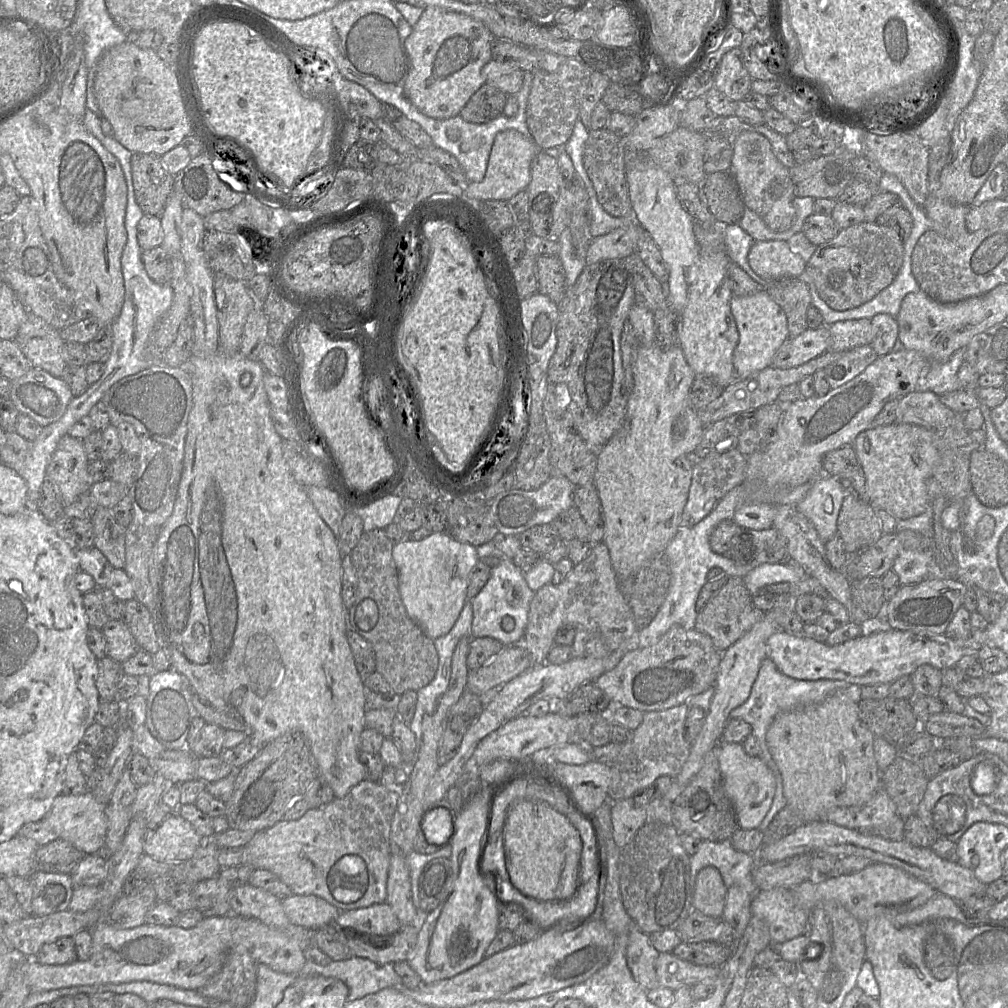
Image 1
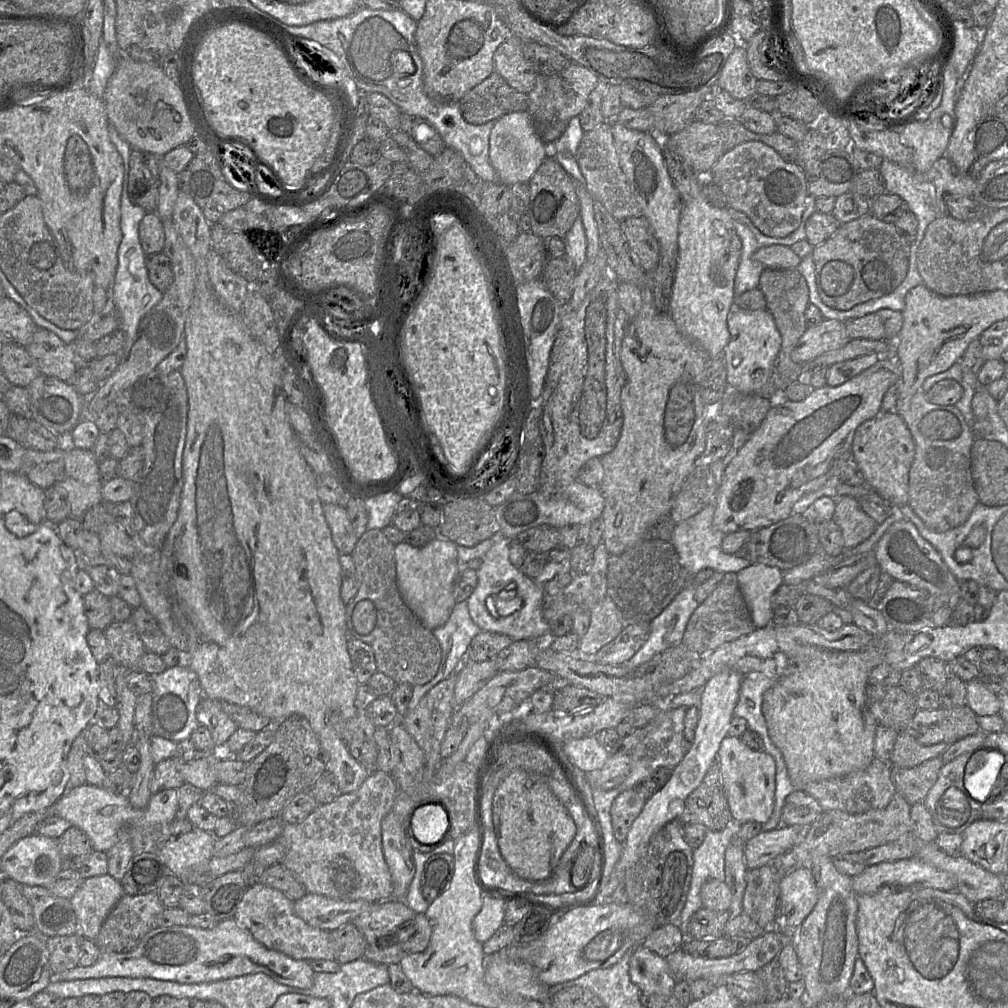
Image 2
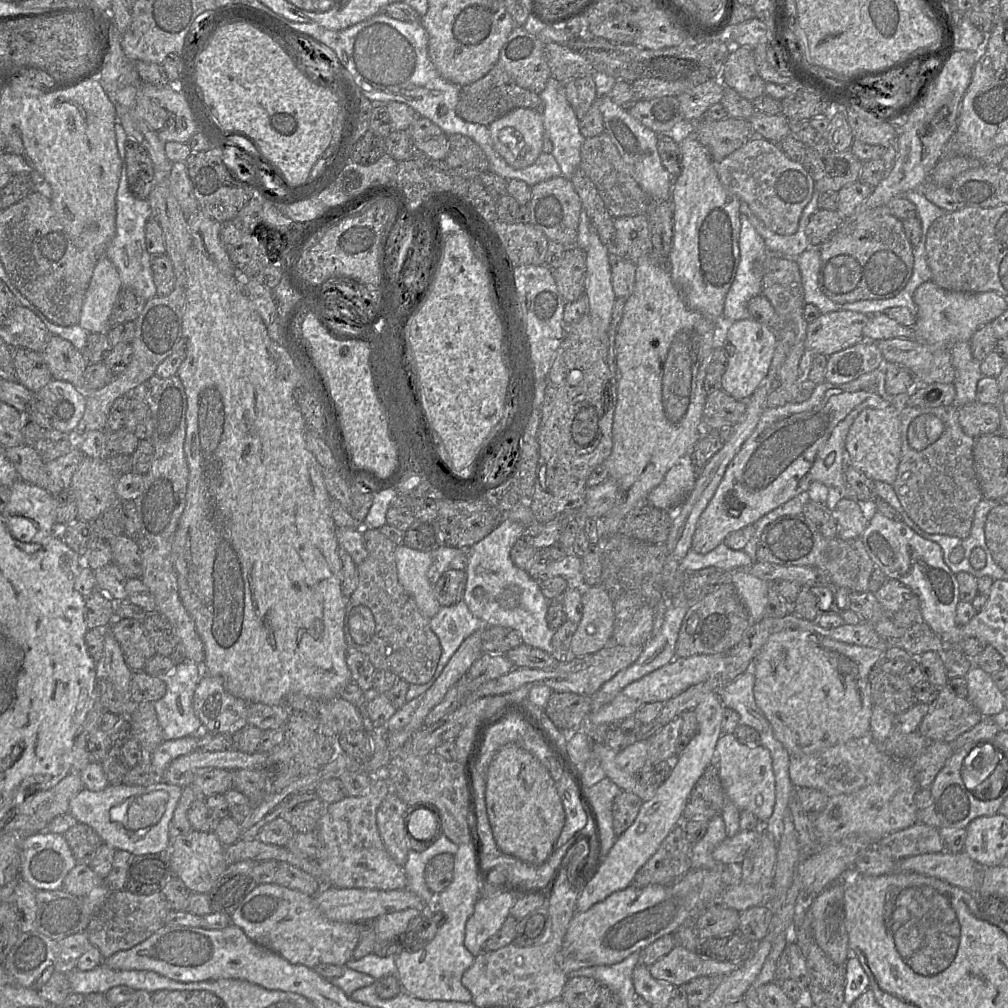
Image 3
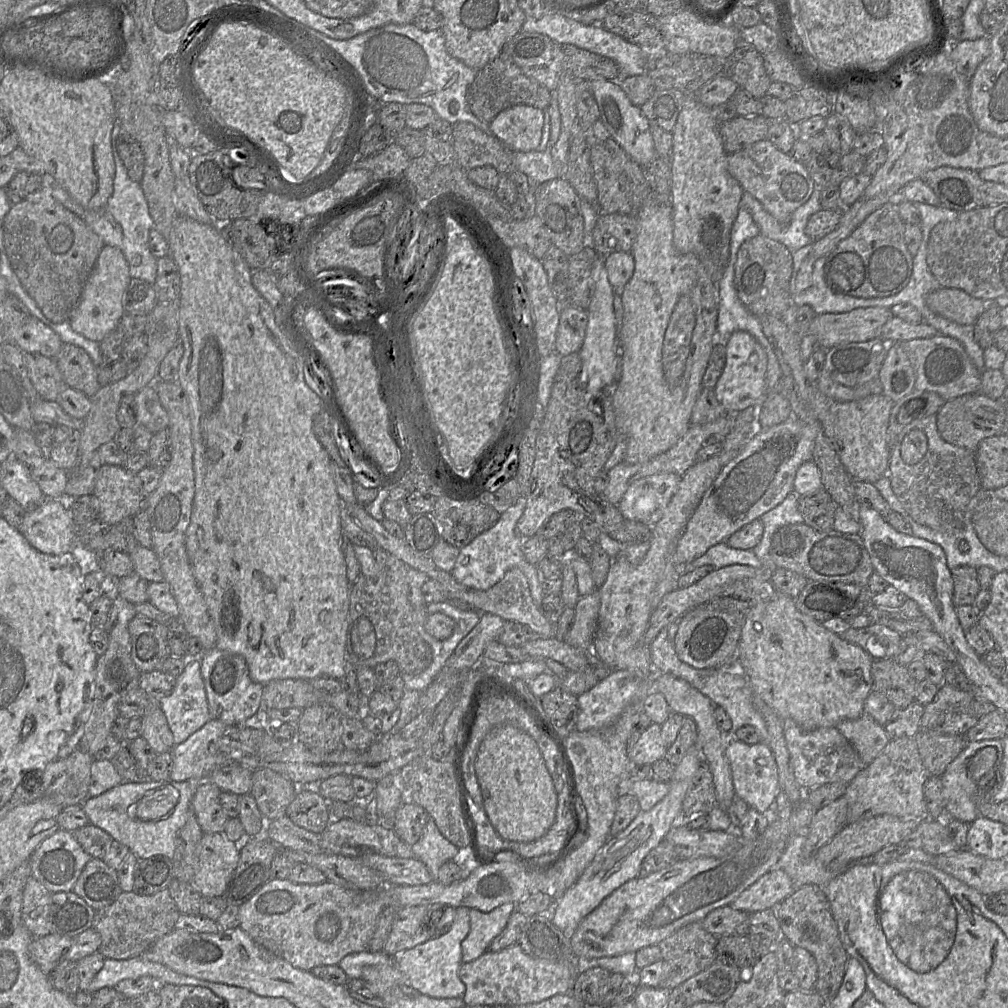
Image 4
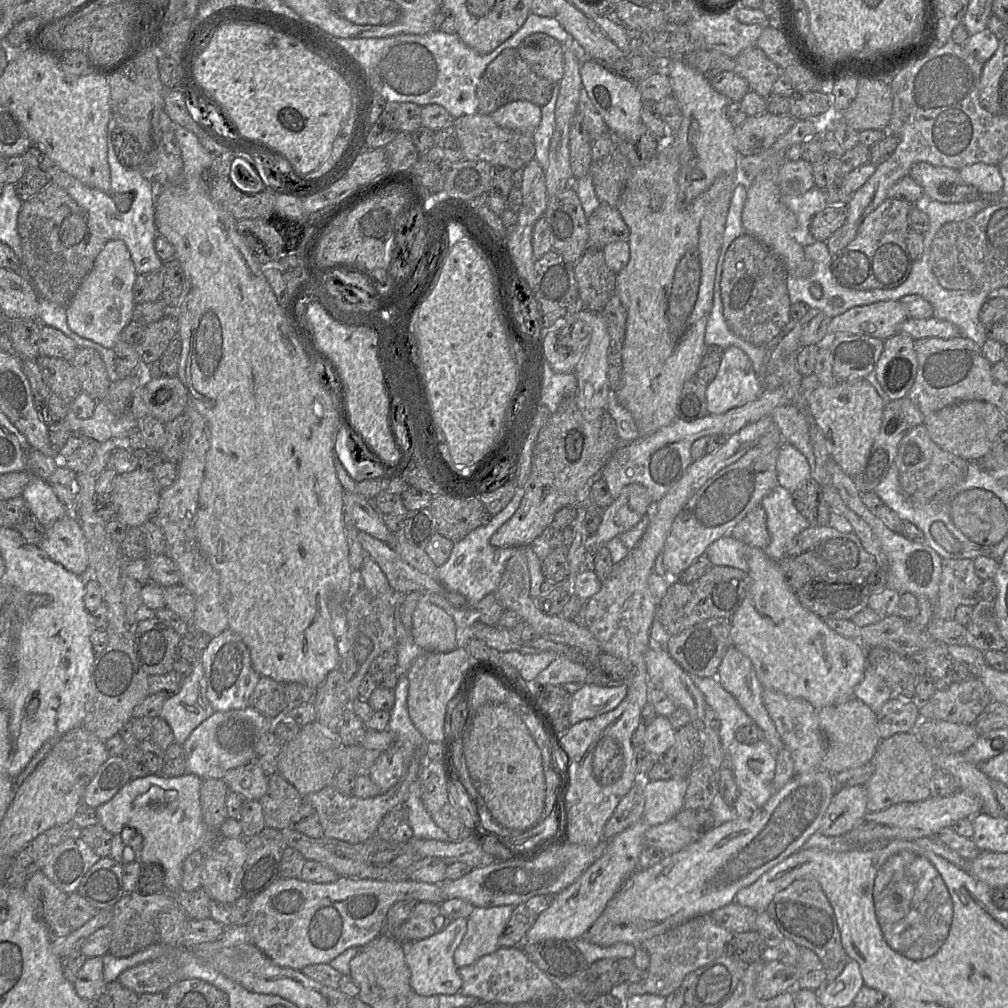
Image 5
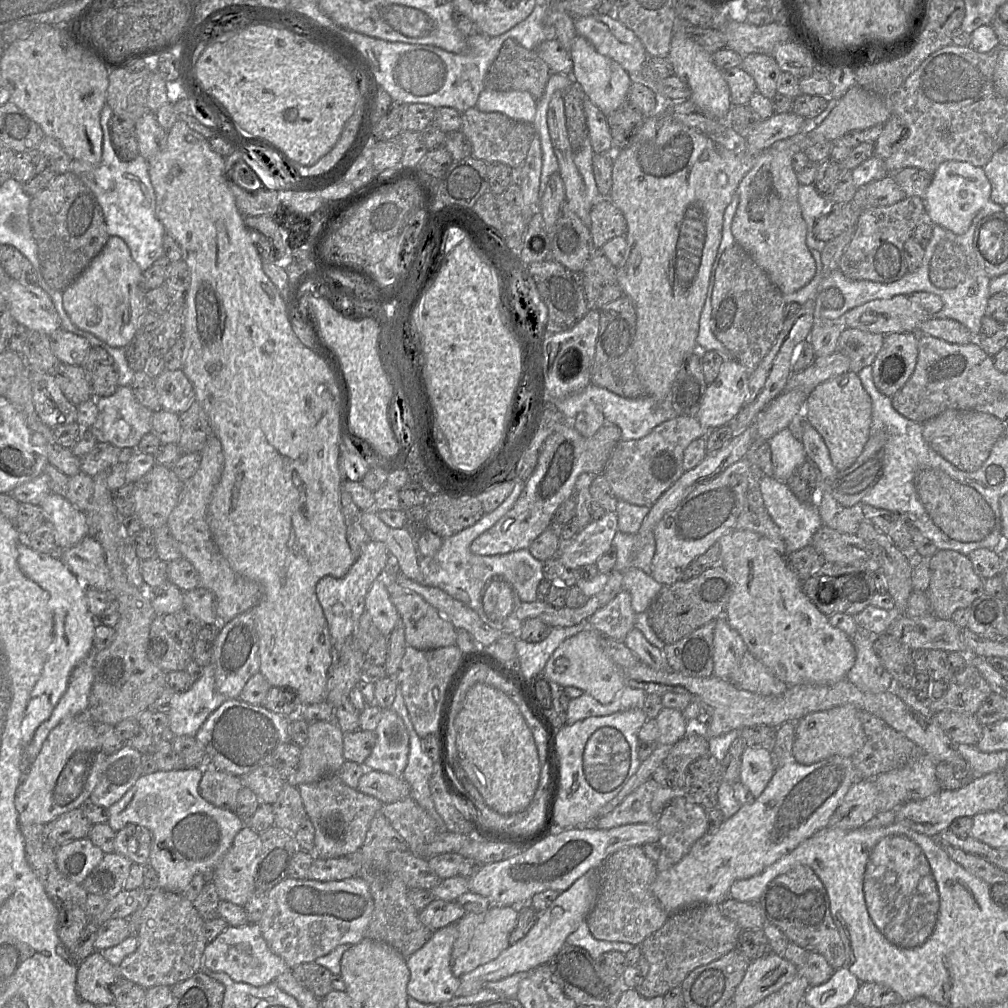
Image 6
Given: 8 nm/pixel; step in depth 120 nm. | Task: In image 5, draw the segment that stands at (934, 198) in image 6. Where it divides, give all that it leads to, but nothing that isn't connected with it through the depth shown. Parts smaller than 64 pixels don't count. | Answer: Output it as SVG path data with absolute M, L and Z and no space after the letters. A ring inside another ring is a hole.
M975 163L958 170L960 177L975 186L983 196L1001 195L1003 178L997 165Z

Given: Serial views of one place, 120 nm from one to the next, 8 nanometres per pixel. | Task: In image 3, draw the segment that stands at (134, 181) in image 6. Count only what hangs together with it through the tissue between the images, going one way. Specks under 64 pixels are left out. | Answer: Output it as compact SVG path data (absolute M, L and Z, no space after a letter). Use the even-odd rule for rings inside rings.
M120 122L115 124L116 144L121 159L121 177L116 193L116 232L105 249L104 254L110 259L120 276L123 288L133 290L144 302L156 296L156 286L153 280L151 255L146 249L145 227L152 217L147 199L135 198L128 187L125 142L128 139Z

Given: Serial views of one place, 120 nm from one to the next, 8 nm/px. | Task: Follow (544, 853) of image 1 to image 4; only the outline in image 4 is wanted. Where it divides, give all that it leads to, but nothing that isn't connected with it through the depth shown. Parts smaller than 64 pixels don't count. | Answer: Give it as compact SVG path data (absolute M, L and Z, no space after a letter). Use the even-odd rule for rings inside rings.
M512 725L492 728L482 741L475 761L484 809L504 839L532 842L544 836L556 817L558 794L536 741Z

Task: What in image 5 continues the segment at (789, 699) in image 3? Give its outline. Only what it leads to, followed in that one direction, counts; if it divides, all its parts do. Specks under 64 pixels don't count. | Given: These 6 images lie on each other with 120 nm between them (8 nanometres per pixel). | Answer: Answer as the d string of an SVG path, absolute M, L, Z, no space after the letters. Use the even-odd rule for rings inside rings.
M746 545L745 556L751 585L743 602L730 618L730 638L732 645L752 662L761 685L765 689L807 700L817 709L853 697L854 688L863 679L867 667L866 648L856 639L841 636L823 619L805 609L796 591L785 581L779 561L769 558L764 549Z

